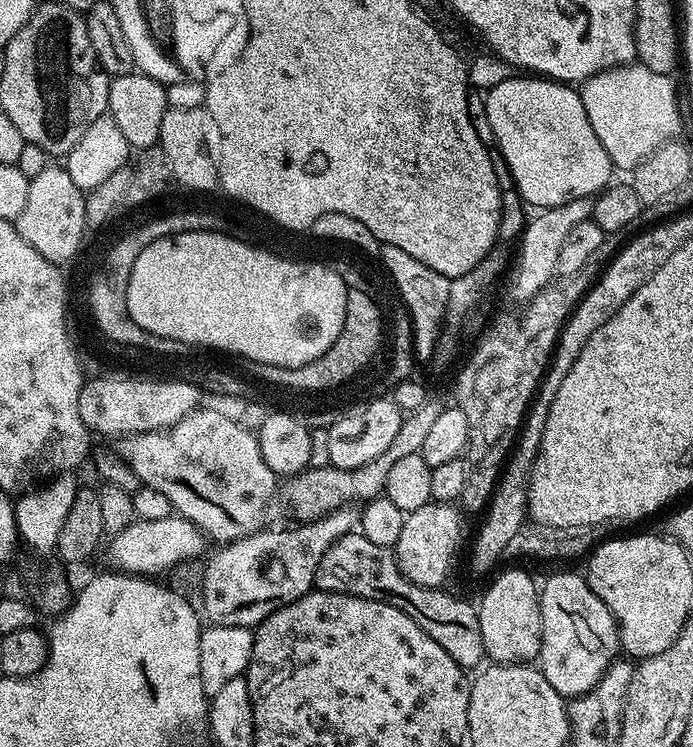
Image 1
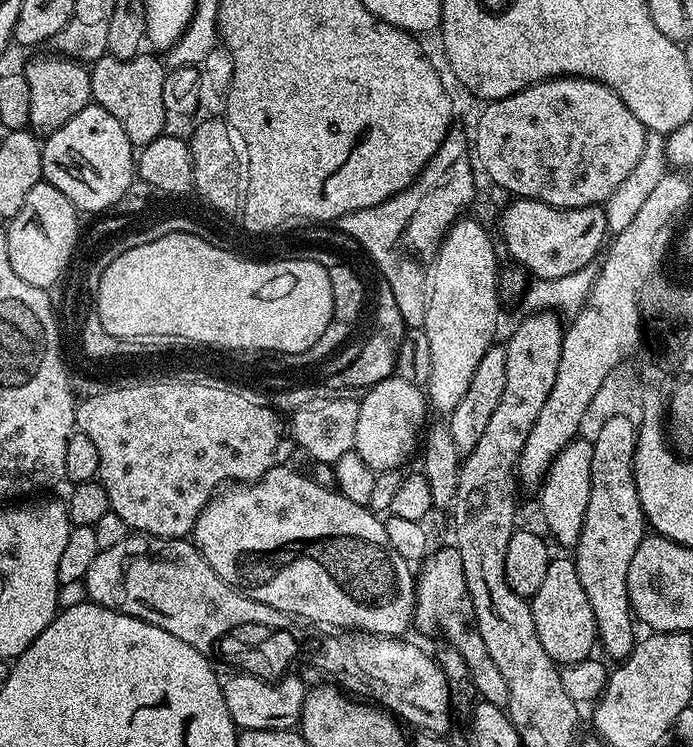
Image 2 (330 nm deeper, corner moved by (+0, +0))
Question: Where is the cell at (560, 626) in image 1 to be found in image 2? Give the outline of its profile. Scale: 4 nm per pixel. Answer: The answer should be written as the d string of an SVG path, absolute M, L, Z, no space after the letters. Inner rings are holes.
M549 559L546 578L530 598L530 603L534 614L534 630L538 630L542 647L557 665L582 662L593 655L592 647L595 649L598 644L596 619L590 598L586 598L586 590L582 590L582 582L578 582L575 559Z

